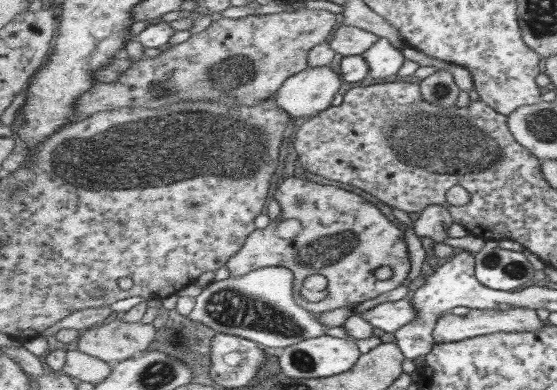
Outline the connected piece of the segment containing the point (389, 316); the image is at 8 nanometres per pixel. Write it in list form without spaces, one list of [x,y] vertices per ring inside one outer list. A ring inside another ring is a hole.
[[[402,299],[396,302],[385,302],[362,313],[375,327],[382,328],[388,335],[395,335],[414,319],[420,318],[419,310],[413,301]]]

